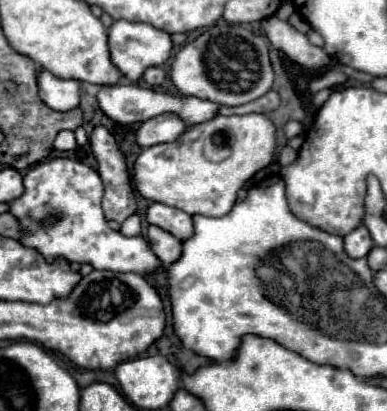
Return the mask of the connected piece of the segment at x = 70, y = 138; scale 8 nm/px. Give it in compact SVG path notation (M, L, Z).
M63 130L57 134L55 138L55 150L75 150L77 142L75 142L75 134L71 130Z

